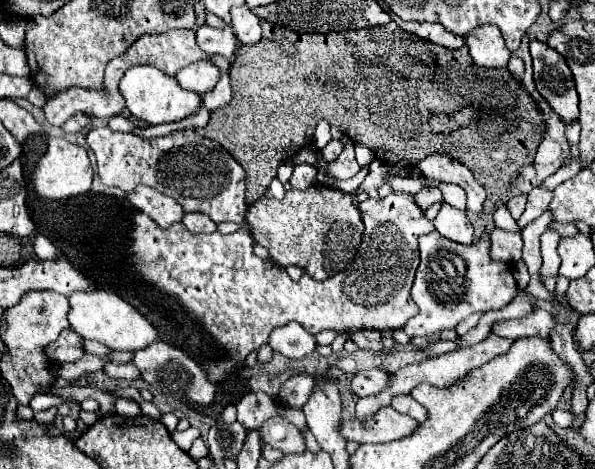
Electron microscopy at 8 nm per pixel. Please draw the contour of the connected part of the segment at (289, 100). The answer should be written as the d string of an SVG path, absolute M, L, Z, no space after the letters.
M394 20L384 26L330 34L300 34L288 28L280 30L280 26L272 26L270 22L260 24L262 40L236 50L230 68L232 102L226 108L210 112L208 126L196 130L200 136L212 138L224 146L246 170L248 206L268 192L282 162L292 160L300 148L312 146L314 130L320 120L336 124L356 144L368 146L384 164L414 168L418 160L428 154L444 154L458 160L486 188L486 214L496 212L496 208L508 200L506 192L518 170L534 162L536 148L546 134L546 122L540 108L508 68L490 70L476 66L466 44L460 50L448 50L400 30Z

